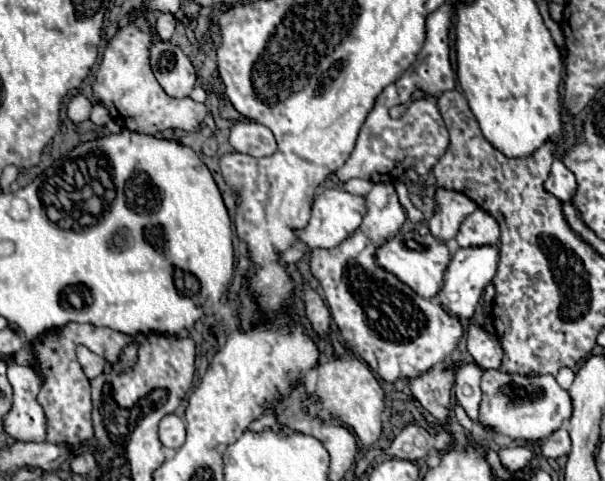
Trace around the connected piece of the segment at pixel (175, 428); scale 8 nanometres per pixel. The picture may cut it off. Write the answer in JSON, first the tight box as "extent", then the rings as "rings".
{"extent":[160,415,184,449],"rings":[[[166,415],[160,421],[160,441],[168,449],[178,449],[184,443],[184,423],[178,415]]]}

